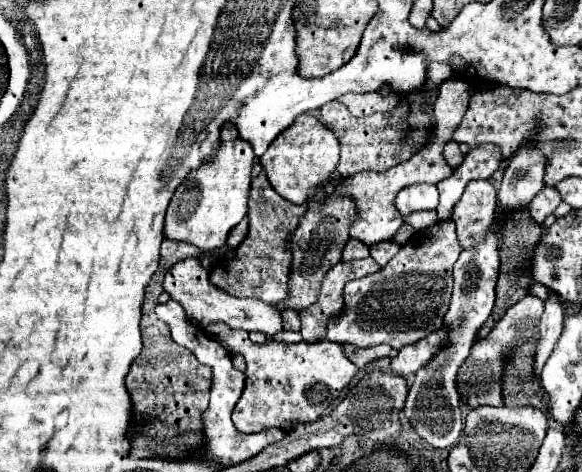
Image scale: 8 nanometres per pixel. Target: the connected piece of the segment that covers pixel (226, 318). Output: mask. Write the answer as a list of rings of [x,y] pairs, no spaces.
[[[186,258],[176,262],[164,278],[164,290],[182,304],[182,308],[188,314],[188,320],[198,324],[200,328],[206,328],[208,324],[214,322],[224,322],[230,328],[240,328],[246,332],[262,332],[266,336],[274,336],[278,332],[282,332],[282,316],[280,310],[272,304],[264,304],[256,298],[234,298],[228,296],[224,290],[216,288],[214,284],[210,284],[206,270],[200,264],[200,258]]]

